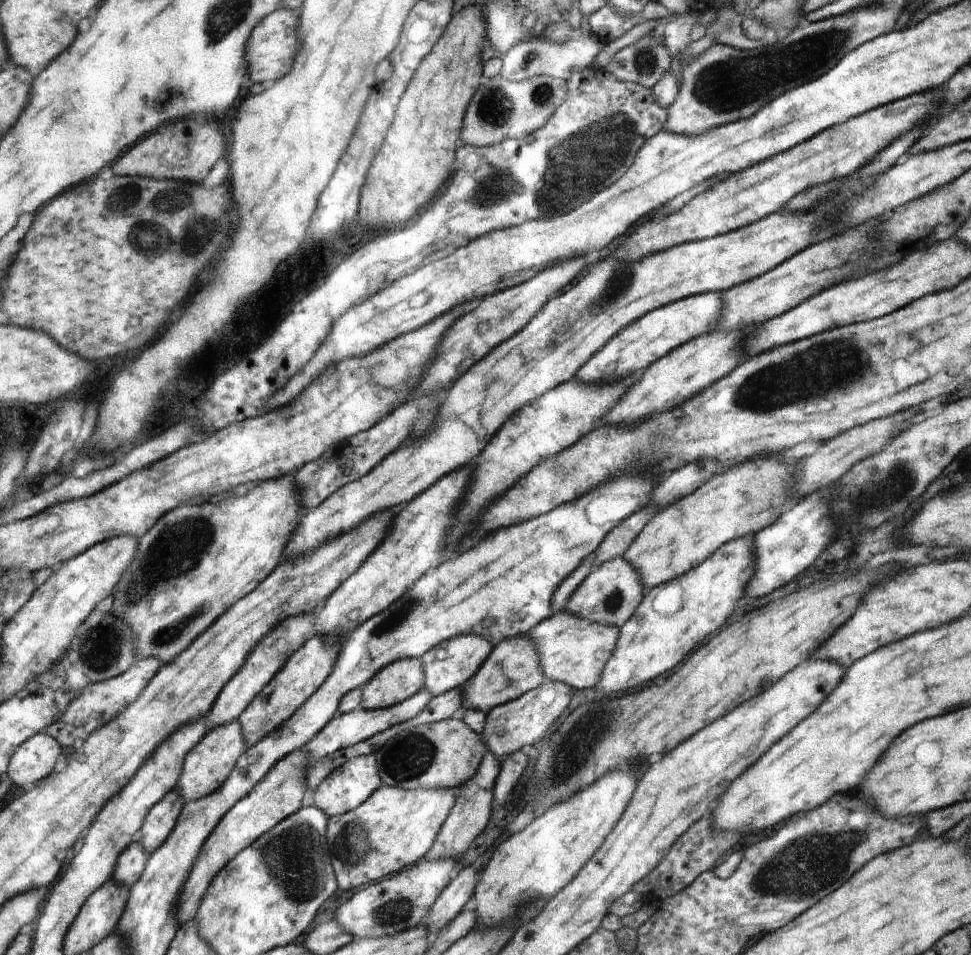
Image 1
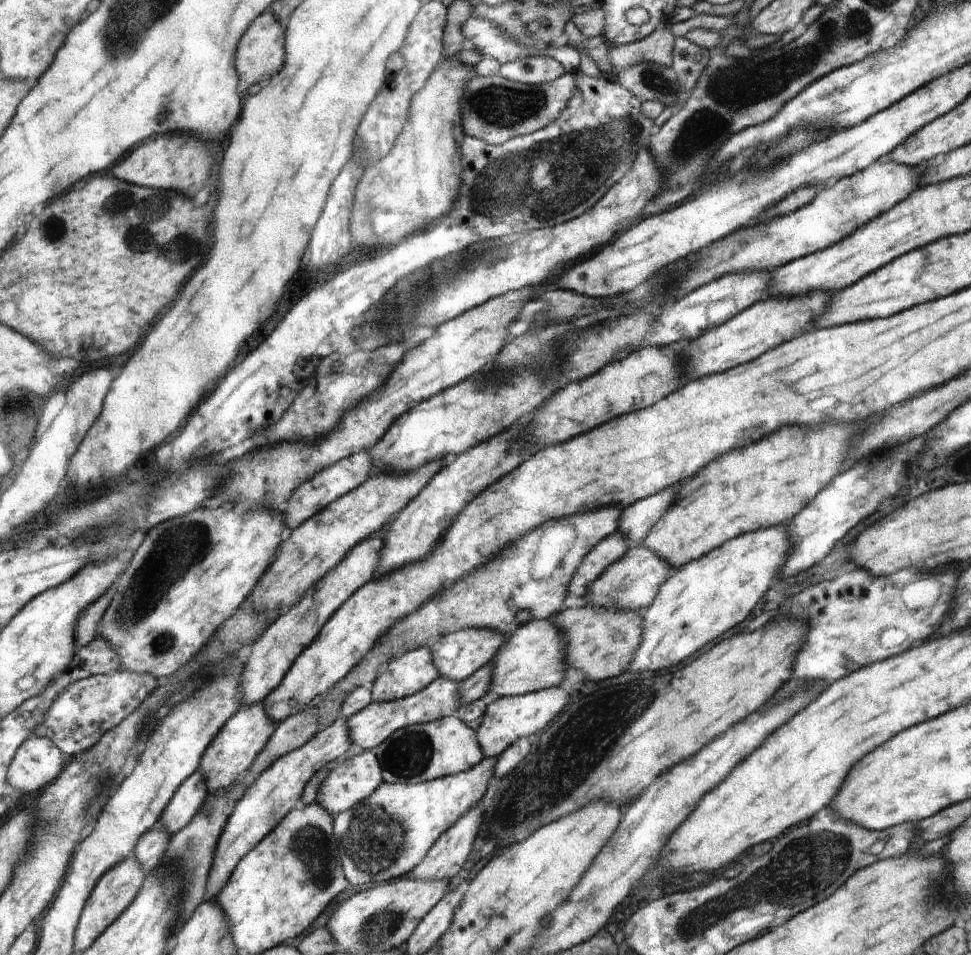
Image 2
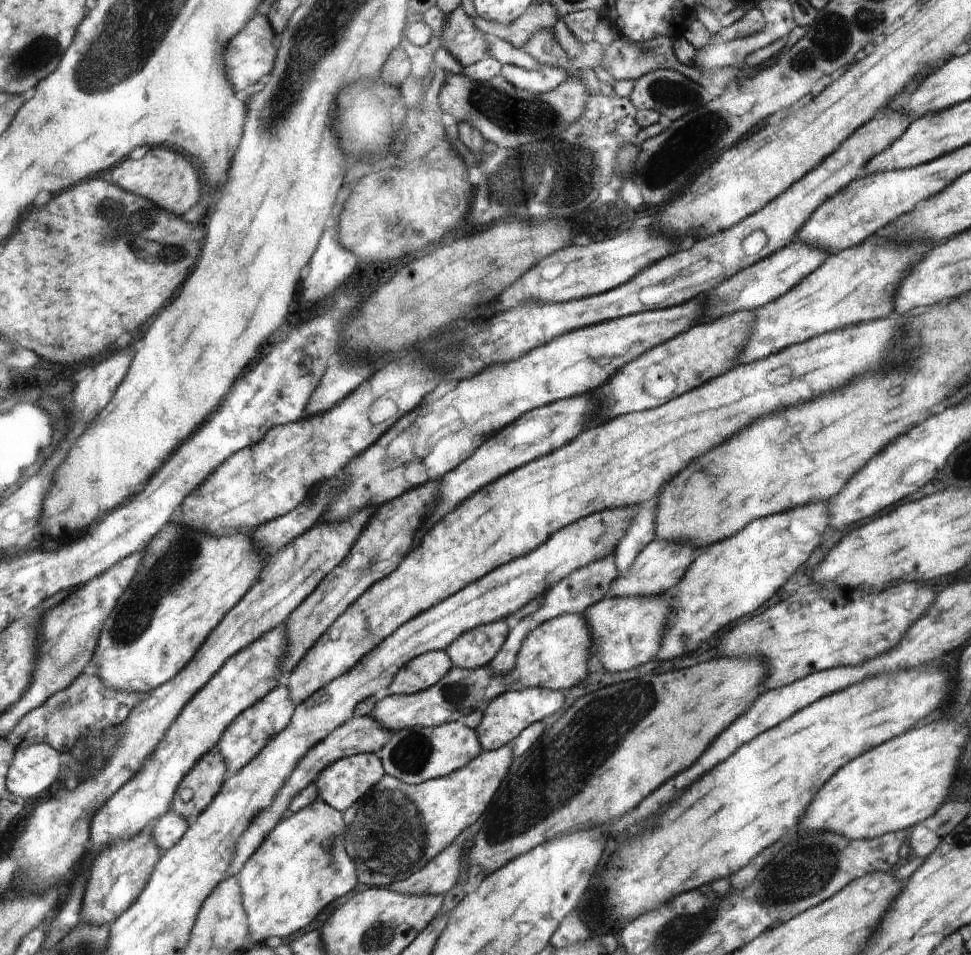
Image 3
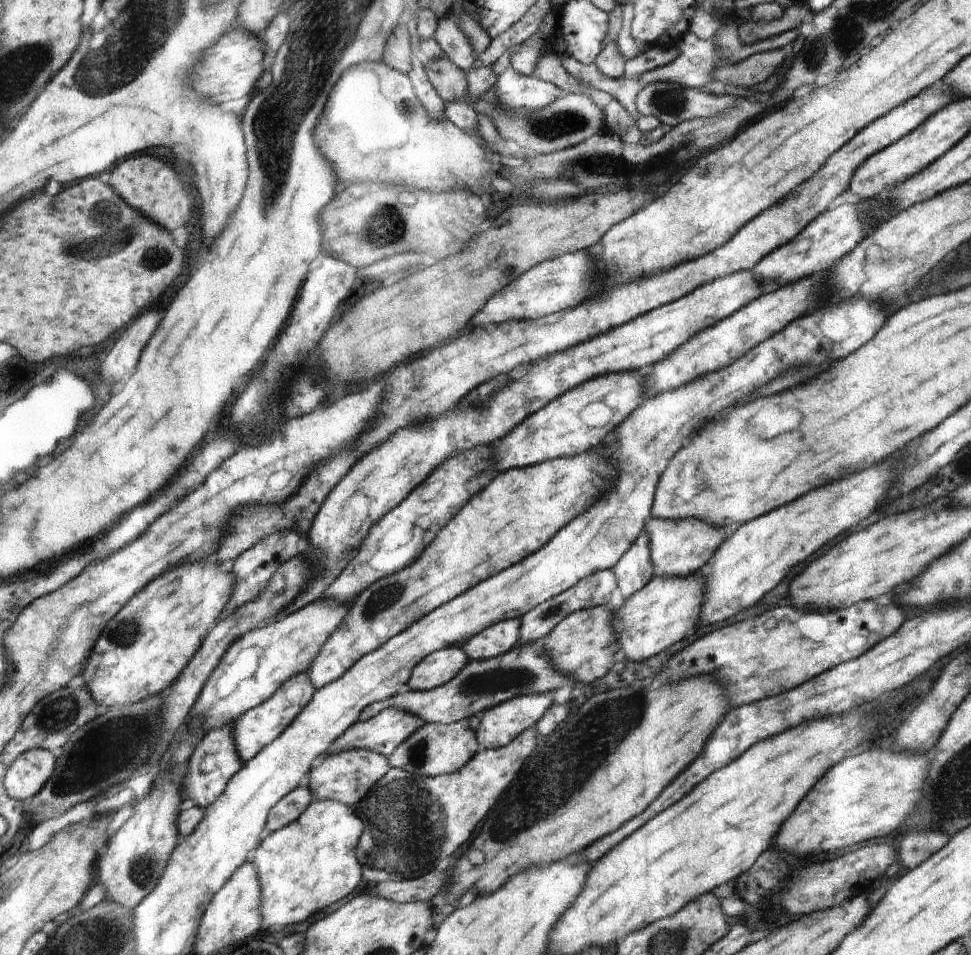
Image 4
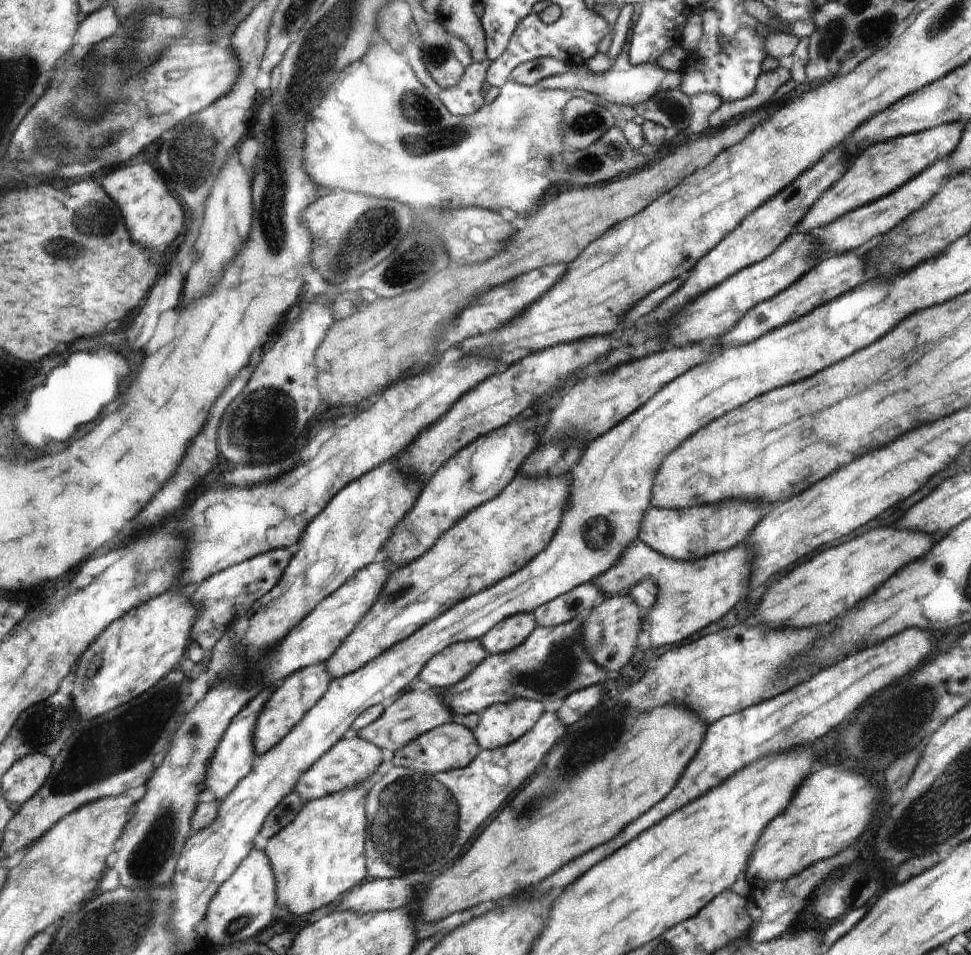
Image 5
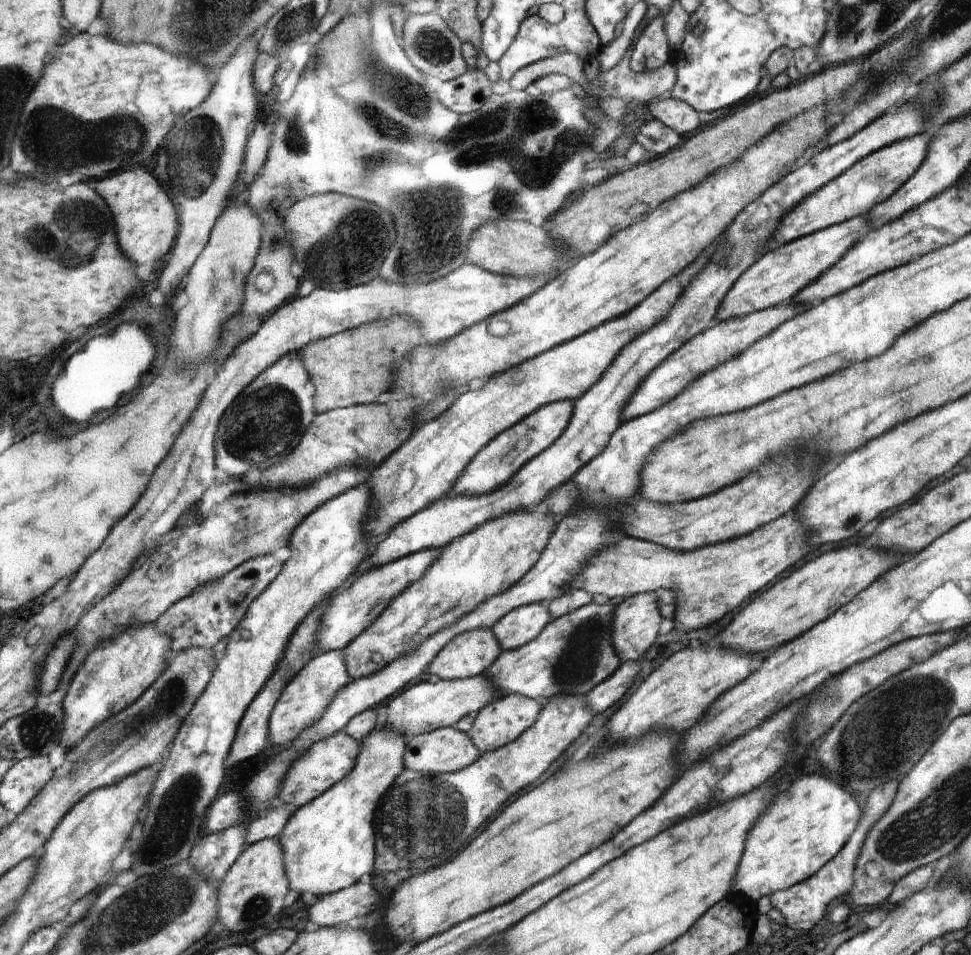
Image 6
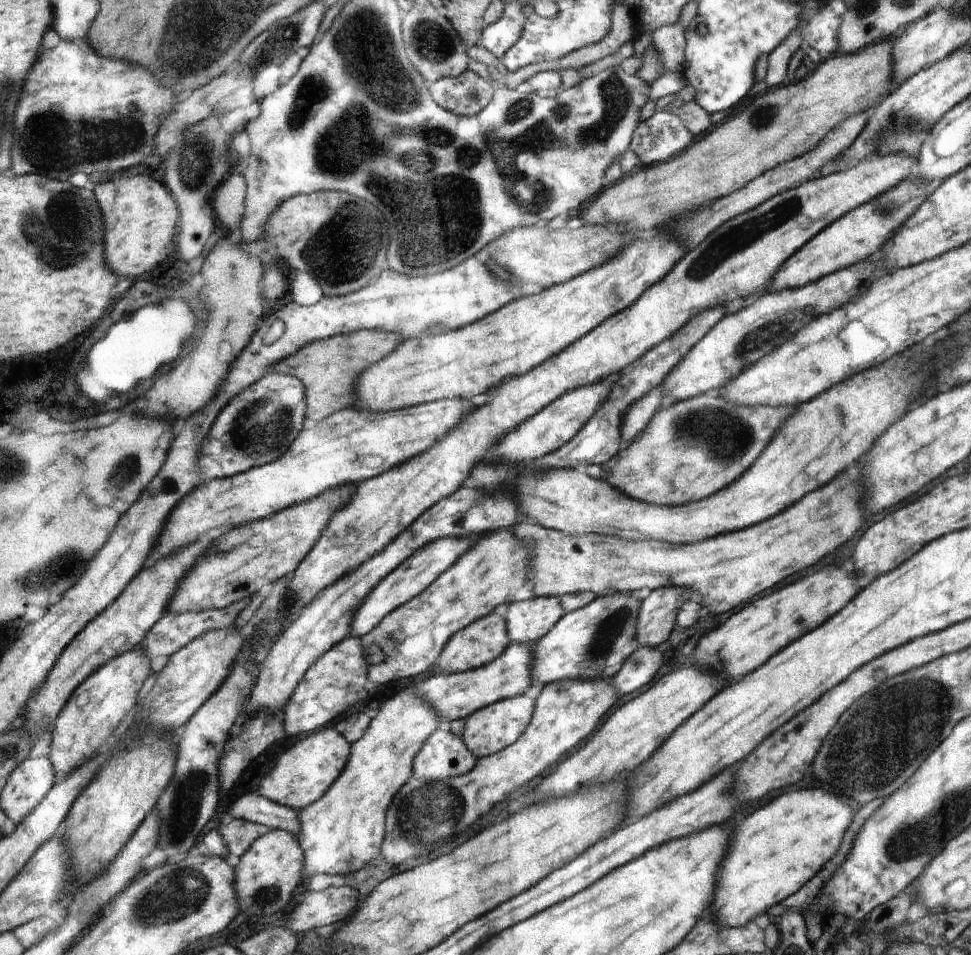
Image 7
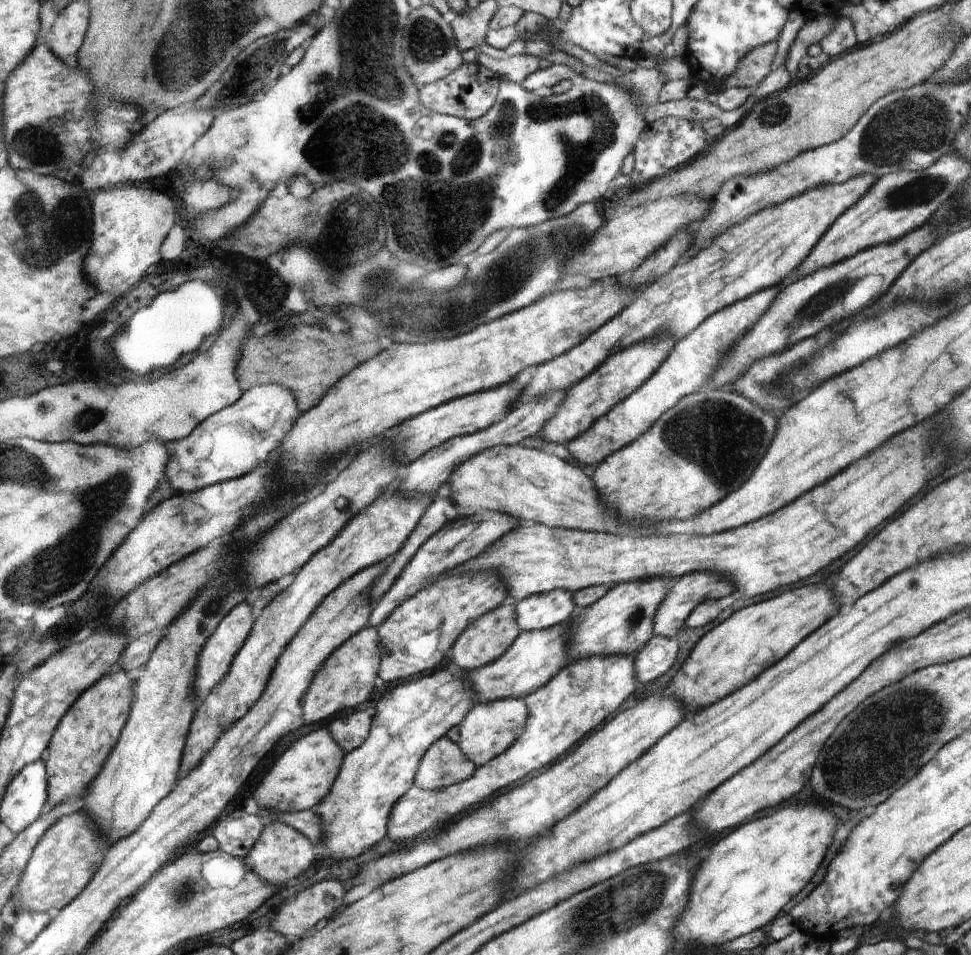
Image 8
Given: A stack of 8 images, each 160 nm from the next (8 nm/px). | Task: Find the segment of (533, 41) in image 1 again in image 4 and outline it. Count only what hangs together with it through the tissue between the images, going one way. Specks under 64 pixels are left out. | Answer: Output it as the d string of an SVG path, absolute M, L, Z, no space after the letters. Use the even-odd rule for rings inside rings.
M508 66L496 82L500 94L500 102L516 114L526 114L552 105L556 98L561 98L564 92L551 83L532 76L524 76L519 71Z

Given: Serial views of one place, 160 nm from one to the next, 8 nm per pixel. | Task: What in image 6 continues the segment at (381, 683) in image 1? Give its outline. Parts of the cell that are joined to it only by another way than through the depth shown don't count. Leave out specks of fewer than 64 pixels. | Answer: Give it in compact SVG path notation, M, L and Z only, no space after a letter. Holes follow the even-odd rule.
M491 628L460 633L427 666L440 679L463 679L486 673L502 653Z

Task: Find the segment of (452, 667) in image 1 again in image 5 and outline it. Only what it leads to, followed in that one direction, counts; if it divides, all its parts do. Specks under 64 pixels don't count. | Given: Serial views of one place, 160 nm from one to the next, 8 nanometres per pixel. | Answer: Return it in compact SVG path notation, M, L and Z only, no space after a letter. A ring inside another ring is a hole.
M518 613L500 621L480 639L480 642L483 643L488 656L507 653L522 645L537 626L534 614Z

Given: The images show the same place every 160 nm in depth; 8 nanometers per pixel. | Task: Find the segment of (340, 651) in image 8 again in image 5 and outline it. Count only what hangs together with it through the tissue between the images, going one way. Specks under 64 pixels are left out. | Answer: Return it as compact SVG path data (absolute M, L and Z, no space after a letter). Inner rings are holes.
M318 663L307 666L298 673L292 673L280 682L280 686L271 694L270 700L259 714L255 730L255 749L258 755L278 745L290 730L295 728L296 723L324 696L332 679L334 678L328 672L326 663Z

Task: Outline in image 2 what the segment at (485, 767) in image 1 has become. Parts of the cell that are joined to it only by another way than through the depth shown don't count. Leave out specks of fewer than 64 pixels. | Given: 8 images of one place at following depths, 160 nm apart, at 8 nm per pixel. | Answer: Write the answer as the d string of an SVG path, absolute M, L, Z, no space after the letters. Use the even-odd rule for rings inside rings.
M485 807L472 809L442 834L427 856L407 874L408 879L449 881L456 876L472 852Z

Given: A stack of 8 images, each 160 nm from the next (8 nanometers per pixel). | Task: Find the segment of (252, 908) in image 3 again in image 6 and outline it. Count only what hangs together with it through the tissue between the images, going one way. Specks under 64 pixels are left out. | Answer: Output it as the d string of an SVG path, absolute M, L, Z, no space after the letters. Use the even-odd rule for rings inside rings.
M382 727L375 728L361 741L364 754L360 754L360 766L352 769L352 774L348 773L340 786L328 789L328 794L322 793L310 804L298 807L289 816L284 833L278 837L285 854L288 880L304 900L306 894L318 898L346 889L374 868L374 812L380 798L405 769L403 756L409 740Z

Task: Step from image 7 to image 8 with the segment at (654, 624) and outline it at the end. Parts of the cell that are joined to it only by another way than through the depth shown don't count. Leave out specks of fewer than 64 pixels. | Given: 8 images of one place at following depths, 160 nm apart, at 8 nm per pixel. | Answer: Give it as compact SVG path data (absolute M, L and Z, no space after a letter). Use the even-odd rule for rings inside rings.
M698 571L696 574L688 573L688 576L684 575L674 579L671 592L664 597L658 613L655 614L654 635L674 637L686 625L687 618L691 616L696 606L704 601L724 598L732 594L732 590L734 590L732 584L722 580L720 574L712 574L712 572Z

